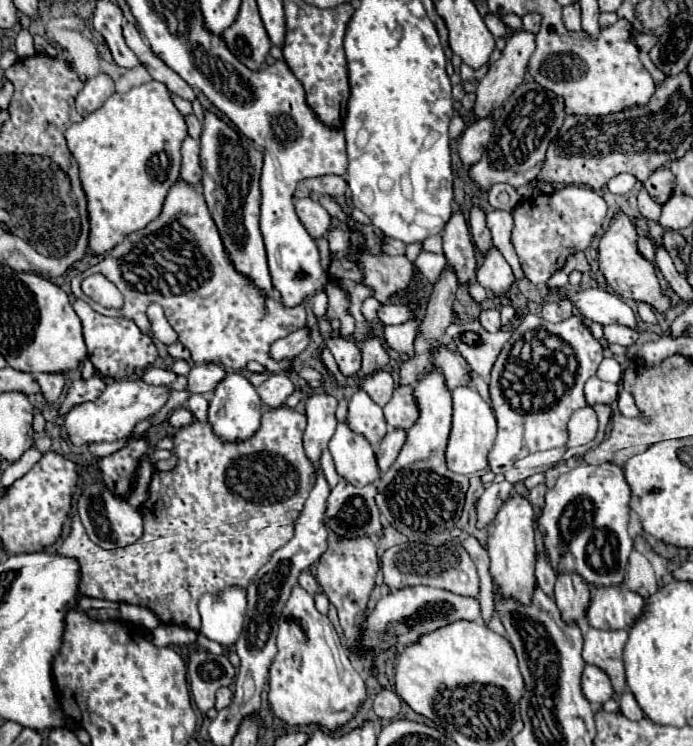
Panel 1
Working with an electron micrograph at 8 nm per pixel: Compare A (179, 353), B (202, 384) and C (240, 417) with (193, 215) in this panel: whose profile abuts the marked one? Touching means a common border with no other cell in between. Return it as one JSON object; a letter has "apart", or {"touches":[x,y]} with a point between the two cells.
{"A":{"touches":[187,348]},"B":{"touches":[211,362]},"C":{"touches":[235,371]}}

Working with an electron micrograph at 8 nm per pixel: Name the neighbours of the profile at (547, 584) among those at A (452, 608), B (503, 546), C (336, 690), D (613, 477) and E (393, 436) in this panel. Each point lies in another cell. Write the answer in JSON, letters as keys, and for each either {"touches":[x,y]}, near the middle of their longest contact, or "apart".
{"A":"apart","B":{"touches":[535,566]},"C":"apart","D":{"touches":[548,562]},"E":"apart"}

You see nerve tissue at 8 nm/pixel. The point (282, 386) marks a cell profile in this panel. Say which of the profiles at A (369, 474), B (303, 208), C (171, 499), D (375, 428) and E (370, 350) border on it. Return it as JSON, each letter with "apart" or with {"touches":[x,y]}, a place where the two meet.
{"A":"apart","B":"apart","C":{"touches":[275,407]},"D":"apart","E":"apart"}

